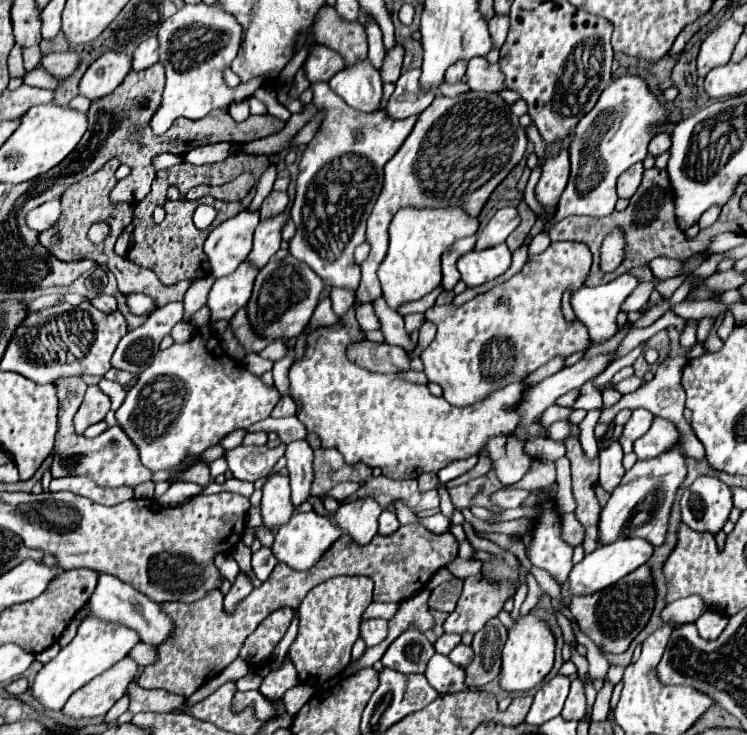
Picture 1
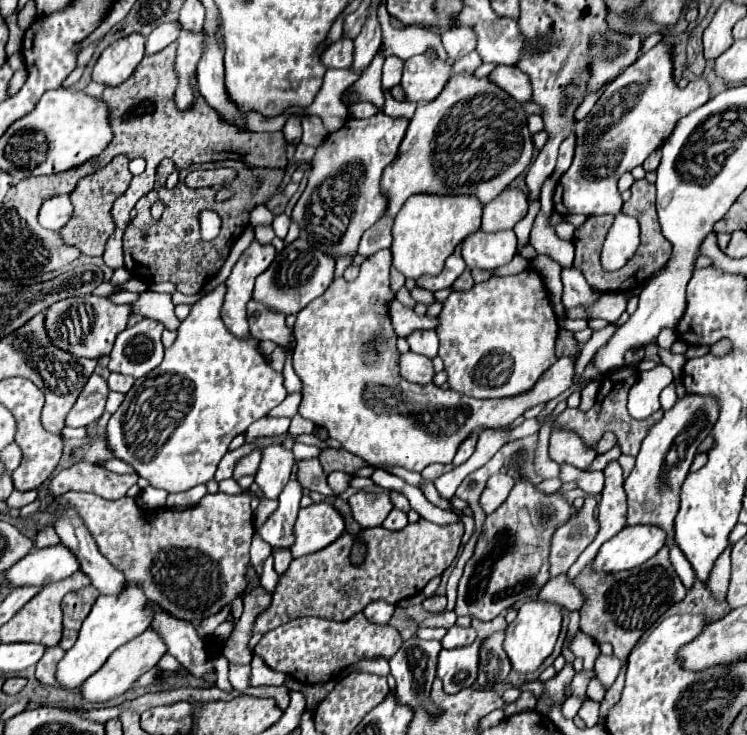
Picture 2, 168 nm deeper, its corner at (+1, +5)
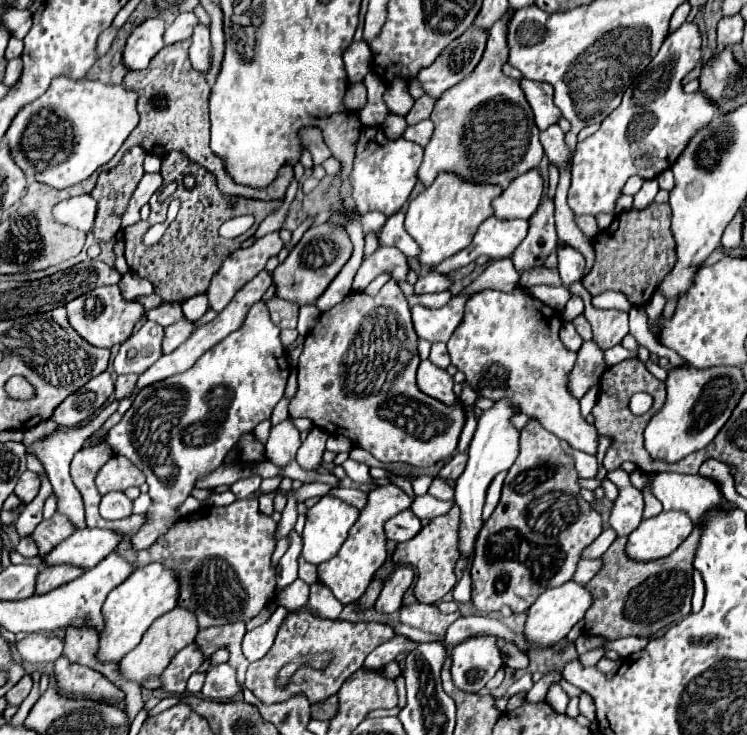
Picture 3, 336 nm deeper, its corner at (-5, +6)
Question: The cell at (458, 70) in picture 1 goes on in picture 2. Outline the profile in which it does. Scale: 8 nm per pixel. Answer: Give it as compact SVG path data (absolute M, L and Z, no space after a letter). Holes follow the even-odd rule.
M461 25L461 27L455 27L451 31L445 31L441 33L441 39L443 39L443 47L445 51L449 53L451 59L459 59L463 55L467 55L469 51L475 49L477 45L477 37L473 33L473 29L469 29L467 25Z

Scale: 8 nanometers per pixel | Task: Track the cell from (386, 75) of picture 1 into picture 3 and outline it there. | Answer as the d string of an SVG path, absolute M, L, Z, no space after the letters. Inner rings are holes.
M423 94L421 98L417 98L415 104L413 104L413 108L411 108L411 110L407 112L407 116L405 116L405 118L407 118L407 124L417 124L419 120L429 118L433 104L435 104L435 100L431 100L427 94Z

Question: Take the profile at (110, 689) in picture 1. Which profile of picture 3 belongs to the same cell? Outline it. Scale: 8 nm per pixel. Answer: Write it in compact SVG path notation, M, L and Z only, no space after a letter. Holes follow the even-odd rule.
M173 608L171 612L167 612L163 618L157 618L149 630L143 634L141 642L121 658L119 662L119 676L125 680L133 680L137 684L143 684L143 680L151 678L151 676L159 676L167 664L171 662L171 658L185 646L189 646L191 642L195 642L197 638L197 620L193 616L193 612L185 610L185 608Z

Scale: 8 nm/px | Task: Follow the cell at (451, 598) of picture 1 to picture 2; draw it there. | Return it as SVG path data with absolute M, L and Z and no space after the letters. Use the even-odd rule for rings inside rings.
M437 595L437 597L427 597L425 601L423 601L423 607L427 609L427 611L431 611L431 613L441 613L441 611L445 611L445 605L447 605L447 599L441 595Z

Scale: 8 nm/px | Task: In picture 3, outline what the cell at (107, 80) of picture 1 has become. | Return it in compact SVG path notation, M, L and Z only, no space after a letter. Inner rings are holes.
M151 18L139 24L127 38L127 46L123 50L123 66L127 70L143 70L145 64L149 64L151 58L165 46L163 32L165 24L159 18Z

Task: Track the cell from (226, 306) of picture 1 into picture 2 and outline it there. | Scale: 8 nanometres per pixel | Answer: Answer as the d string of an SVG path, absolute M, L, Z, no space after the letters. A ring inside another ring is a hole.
M219 285L213 293L193 305L191 315L181 321L177 329L177 341L173 347L165 349L163 363L149 375L135 381L133 389L125 395L125 401L107 423L105 439L113 457L129 463L139 477L151 483L151 487L165 489L167 493L189 491L199 483L211 481L229 443L253 421L265 417L287 395L287 389L283 387L283 373L277 373L267 363L259 351L259 339L253 339L251 335L239 339L225 329L219 317L223 295L225 287Z

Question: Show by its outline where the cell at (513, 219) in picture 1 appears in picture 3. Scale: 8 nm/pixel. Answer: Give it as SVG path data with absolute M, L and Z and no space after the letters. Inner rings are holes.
M533 168L531 172L515 178L499 198L493 200L495 218L499 220L529 220L529 216L539 206L543 192L543 180L539 170Z

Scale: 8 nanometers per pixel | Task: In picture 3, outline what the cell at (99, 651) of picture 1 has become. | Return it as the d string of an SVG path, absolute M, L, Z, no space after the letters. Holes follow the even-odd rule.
M149 564L135 570L125 582L113 588L101 608L103 630L99 632L99 648L95 660L99 664L119 662L131 648L135 648L145 634L145 630L163 614L177 606L179 582L171 570L165 570L161 564Z

